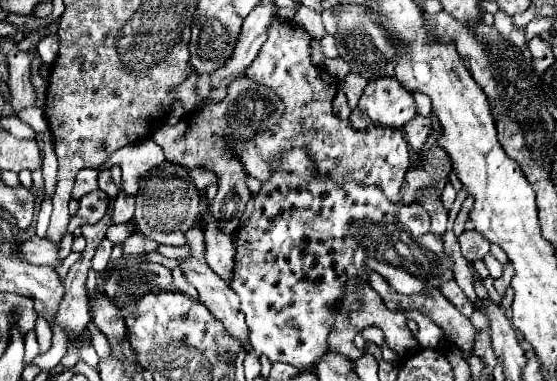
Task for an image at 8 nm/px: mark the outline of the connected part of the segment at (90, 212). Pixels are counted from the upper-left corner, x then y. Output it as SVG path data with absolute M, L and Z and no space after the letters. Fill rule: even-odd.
M97 189L97 191L89 193L89 195L85 195L83 199L79 199L79 211L77 211L77 215L85 217L85 221L89 225L95 225L97 221L101 221L101 217L107 211L107 207L109 207L107 193L103 193L101 189Z

